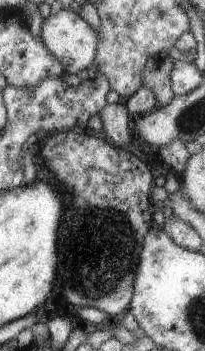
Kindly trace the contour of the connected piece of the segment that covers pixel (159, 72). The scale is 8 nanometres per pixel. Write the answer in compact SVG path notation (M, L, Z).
M162 51L152 56L142 71L141 86L154 93L156 108L166 106L175 97L169 75L174 63L167 51Z

